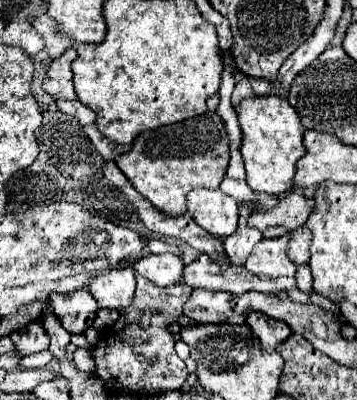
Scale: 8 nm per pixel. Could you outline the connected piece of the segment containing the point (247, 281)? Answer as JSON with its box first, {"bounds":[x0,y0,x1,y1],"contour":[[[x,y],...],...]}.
{"bounds":[182,254,296,294],"contour":[[[202,254],[192,264],[184,266],[182,282],[188,284],[192,290],[224,290],[234,294],[244,294],[248,290],[258,290],[266,294],[276,294],[282,290],[296,288],[294,278],[268,278],[268,276],[256,276],[248,272],[242,266],[230,266],[226,270],[220,270],[220,266],[210,260],[210,256]]]}

